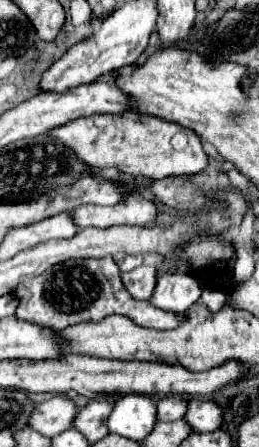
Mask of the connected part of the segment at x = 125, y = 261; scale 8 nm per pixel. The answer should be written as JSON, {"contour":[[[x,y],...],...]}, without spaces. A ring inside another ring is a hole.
{"contour":[[[142,255],[119,256],[119,258],[115,258],[115,259],[117,260],[121,273],[129,272],[134,268],[141,266],[144,260]]]}

